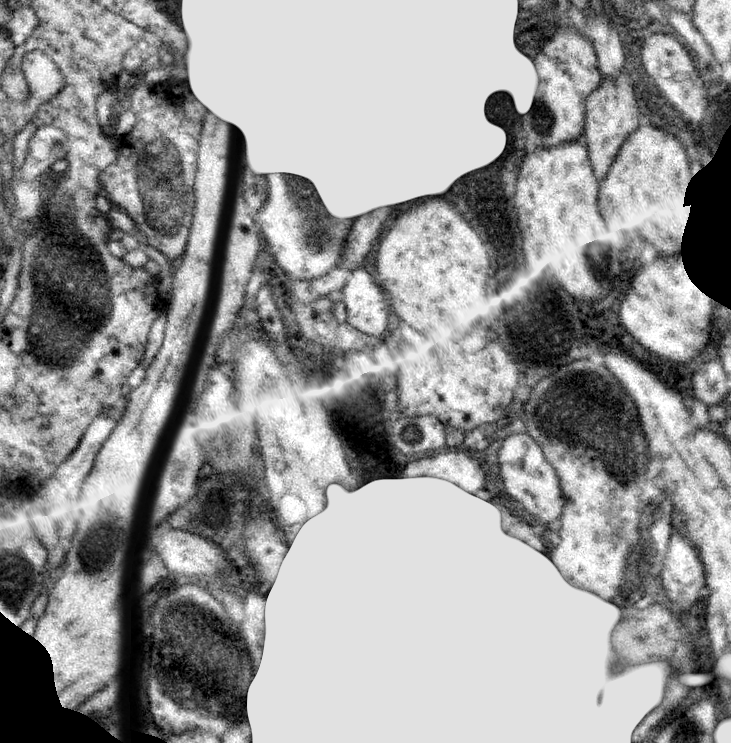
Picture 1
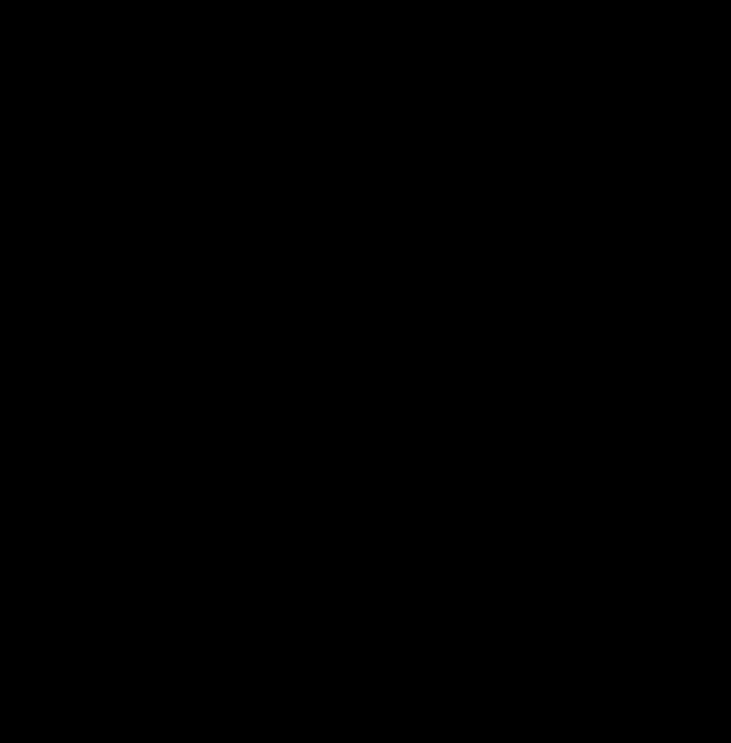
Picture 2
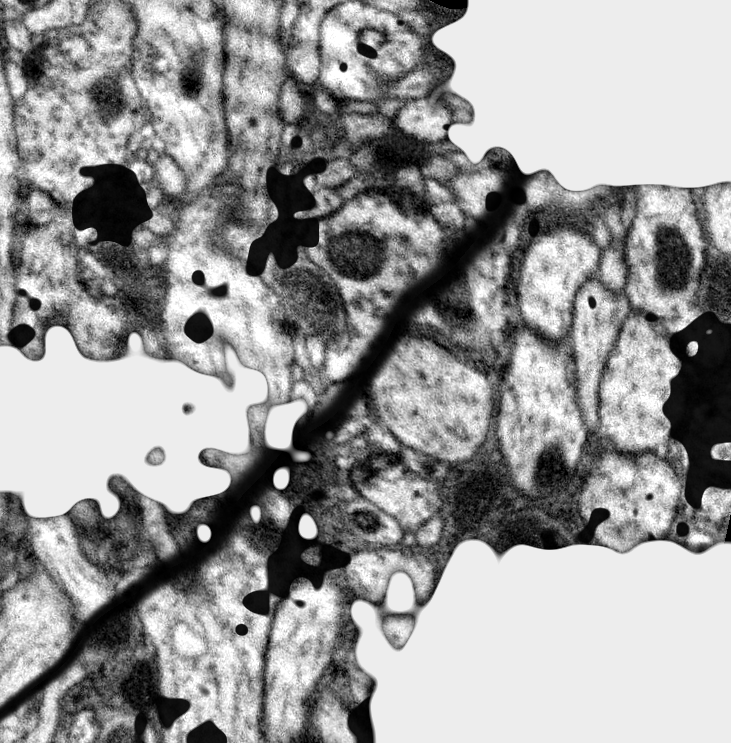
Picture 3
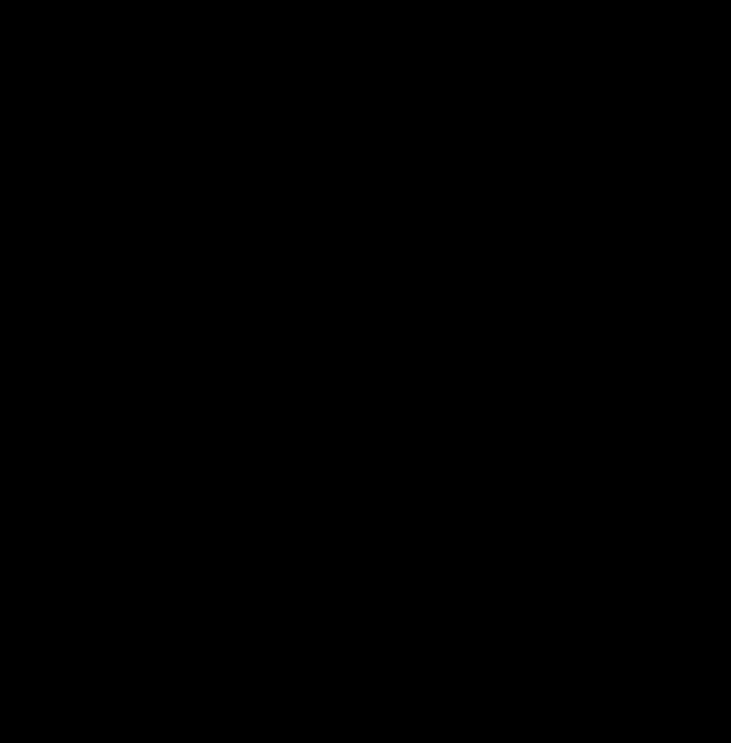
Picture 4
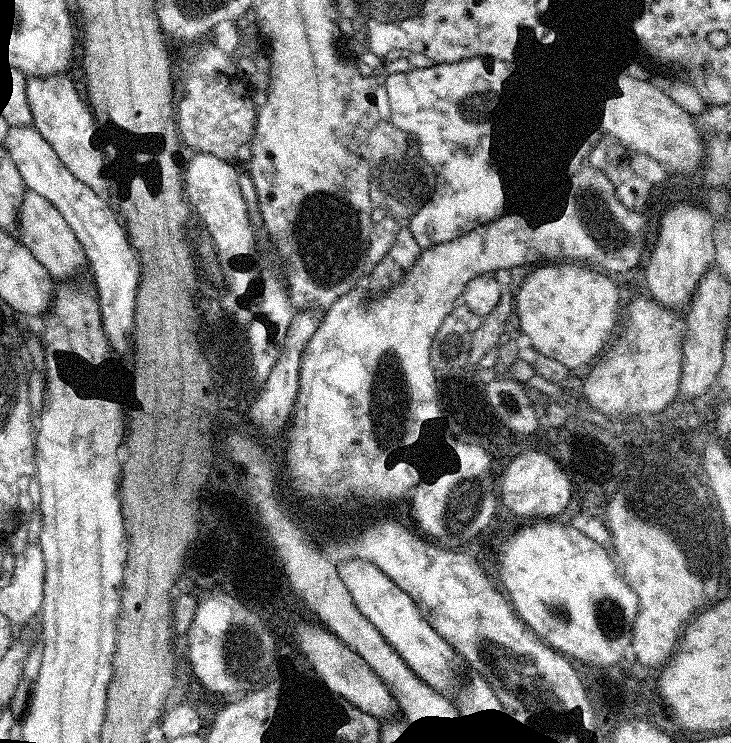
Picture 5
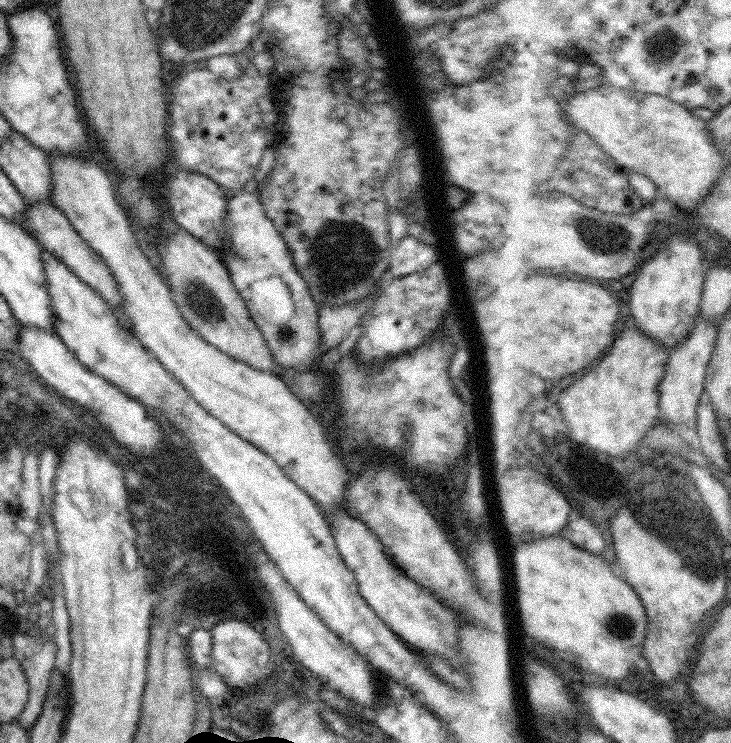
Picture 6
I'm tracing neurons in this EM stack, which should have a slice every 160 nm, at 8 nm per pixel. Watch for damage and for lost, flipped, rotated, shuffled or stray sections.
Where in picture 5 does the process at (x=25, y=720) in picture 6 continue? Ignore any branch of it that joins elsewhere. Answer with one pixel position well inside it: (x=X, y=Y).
(x=23, y=599)

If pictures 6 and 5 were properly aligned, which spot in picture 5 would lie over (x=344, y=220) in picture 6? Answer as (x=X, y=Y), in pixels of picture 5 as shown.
(x=332, y=194)

